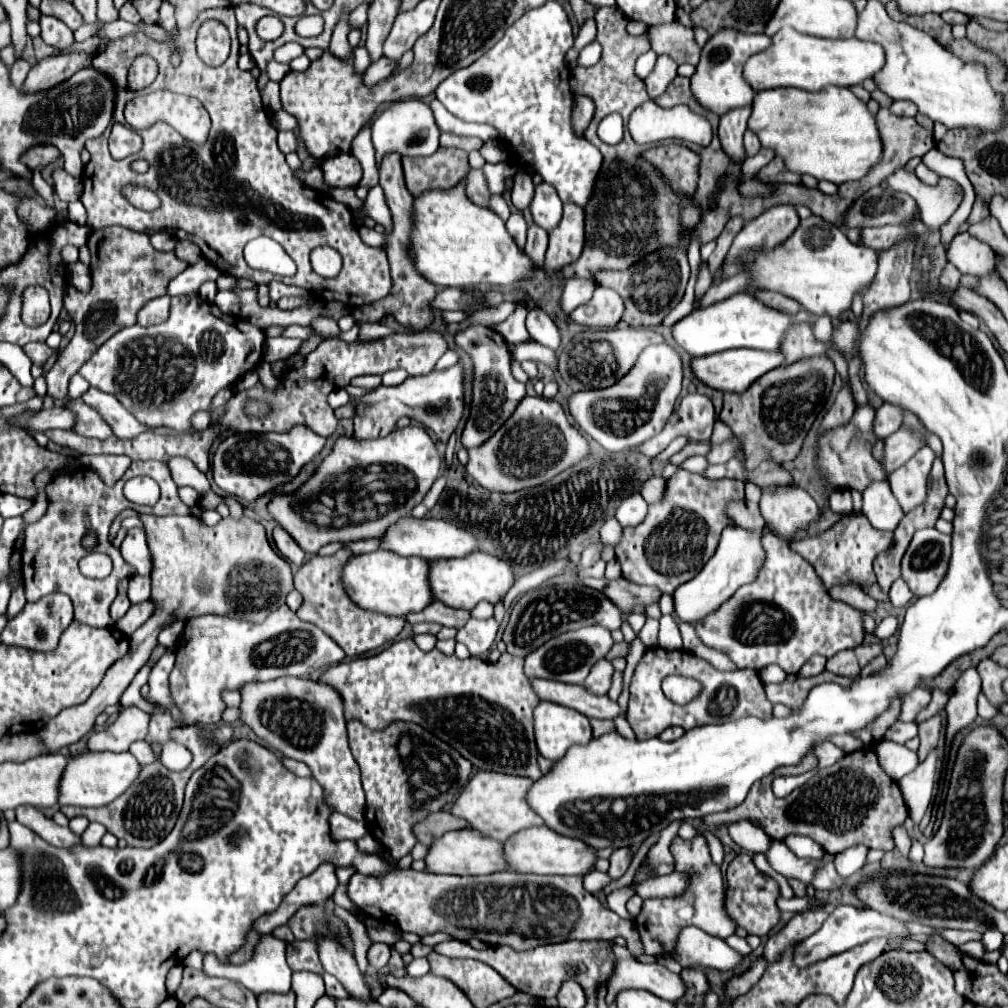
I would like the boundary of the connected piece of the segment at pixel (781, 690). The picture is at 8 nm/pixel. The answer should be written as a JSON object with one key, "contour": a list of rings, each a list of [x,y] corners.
{"contour":[[[821,672],[821,674],[811,676],[811,678],[799,678],[799,676],[797,676],[793,682],[785,680],[785,682],[781,682],[781,684],[767,684],[767,686],[765,686],[765,694],[767,694],[767,700],[769,700],[771,704],[781,702],[781,704],[785,704],[785,706],[789,706],[789,708],[799,708],[799,706],[803,704],[803,700],[807,698],[809,690],[811,690],[813,686],[817,686],[819,682],[839,682],[839,684],[843,684],[843,686],[847,686],[847,684],[851,684],[853,680],[835,676],[835,674],[831,674],[831,672]]]}

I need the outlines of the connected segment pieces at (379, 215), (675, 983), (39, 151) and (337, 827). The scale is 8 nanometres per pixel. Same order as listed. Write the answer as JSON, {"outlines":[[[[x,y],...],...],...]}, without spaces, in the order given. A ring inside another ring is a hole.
{"outlines":[[[[379,184],[369,190],[365,206],[361,208],[361,213],[363,216],[371,216],[377,224],[383,224],[385,234],[391,234],[391,228],[393,228],[391,212],[389,212],[389,208],[385,204],[385,194],[383,194],[383,188]]],[[[613,944],[613,952],[617,956],[617,966],[607,986],[605,1002],[608,1007],[613,1003],[617,994],[627,988],[647,990],[669,1002],[679,1002],[681,998],[685,998],[687,986],[683,984],[679,974],[669,972],[661,964],[641,964],[633,960],[625,946]]],[[[35,146],[21,160],[23,160],[23,164],[27,164],[29,170],[35,170],[35,168],[45,168],[49,164],[55,164],[59,158],[61,156],[59,156],[59,150],[57,148],[51,148],[51,146]]],[[[337,812],[331,814],[329,824],[331,824],[331,838],[333,840],[355,840],[357,842],[367,834],[367,828],[363,822],[351,820],[351,818],[341,816]]]]}

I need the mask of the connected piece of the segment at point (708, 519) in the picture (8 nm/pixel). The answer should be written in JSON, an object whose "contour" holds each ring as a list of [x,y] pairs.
{"contour":[[[685,470],[675,472],[665,486],[663,498],[655,504],[649,504],[649,512],[641,524],[635,528],[623,528],[623,538],[615,546],[615,556],[621,564],[623,576],[641,586],[655,586],[663,594],[673,594],[677,586],[691,580],[701,572],[701,568],[707,564],[709,556],[715,552],[719,536],[725,526],[731,524],[731,520],[725,516],[725,504],[733,498],[743,498],[745,484],[741,480],[707,480],[701,474],[689,474]]]}

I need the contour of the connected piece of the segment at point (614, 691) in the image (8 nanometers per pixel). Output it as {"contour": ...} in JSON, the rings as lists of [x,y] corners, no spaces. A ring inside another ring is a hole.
{"contour":[[[617,672],[613,674],[613,684],[611,684],[611,690],[609,690],[609,698],[611,700],[617,700],[623,692],[623,672]]]}

